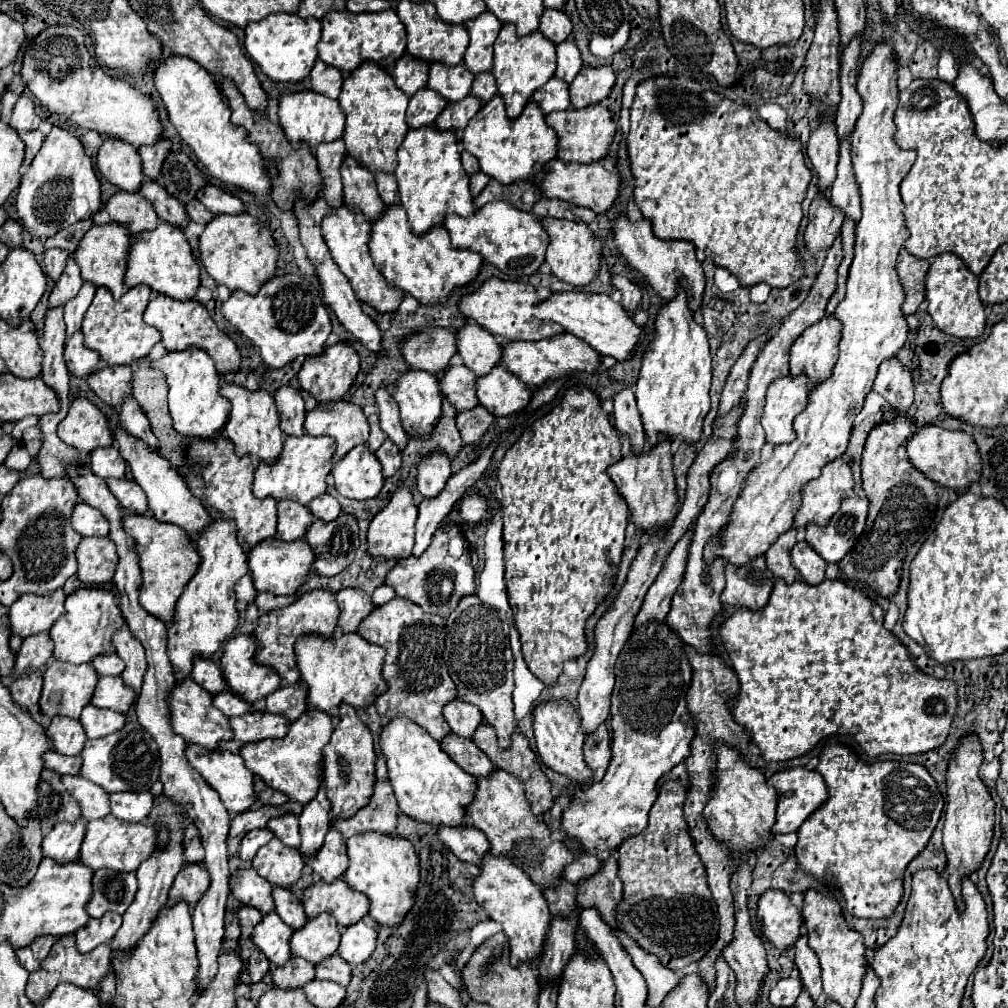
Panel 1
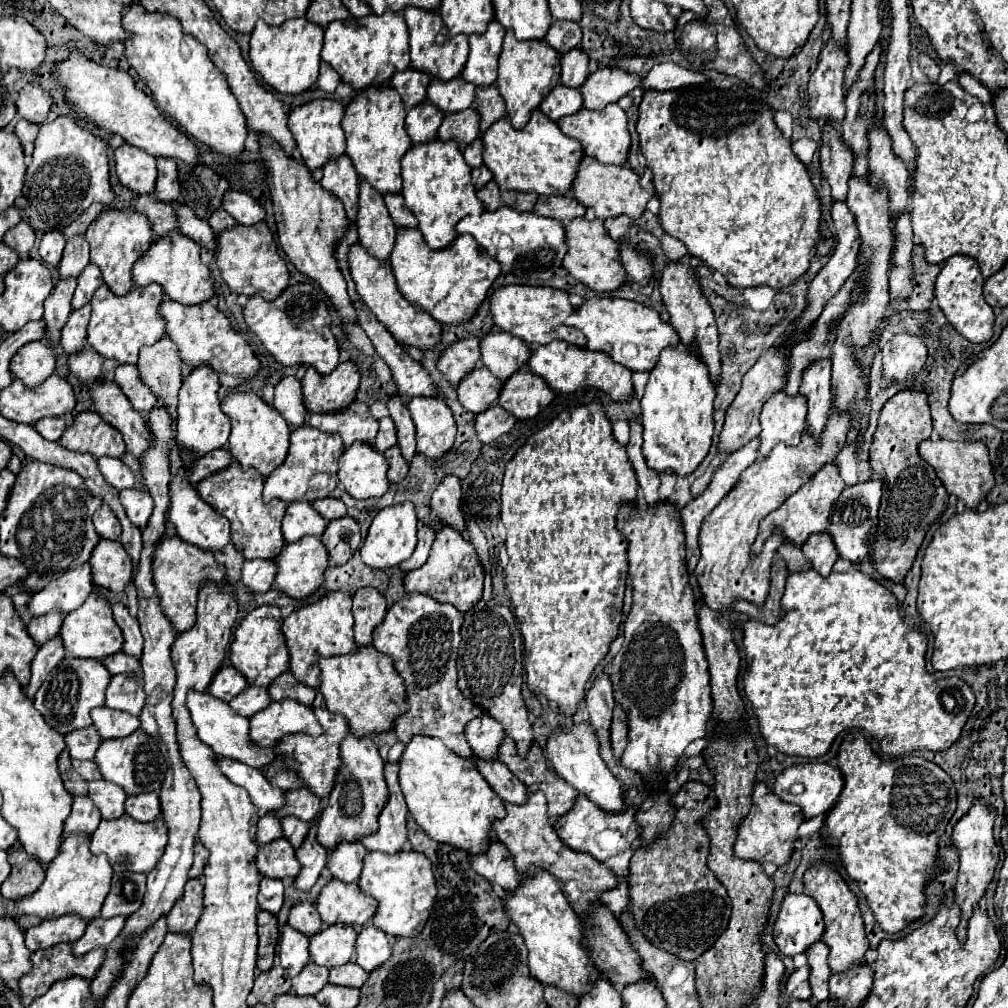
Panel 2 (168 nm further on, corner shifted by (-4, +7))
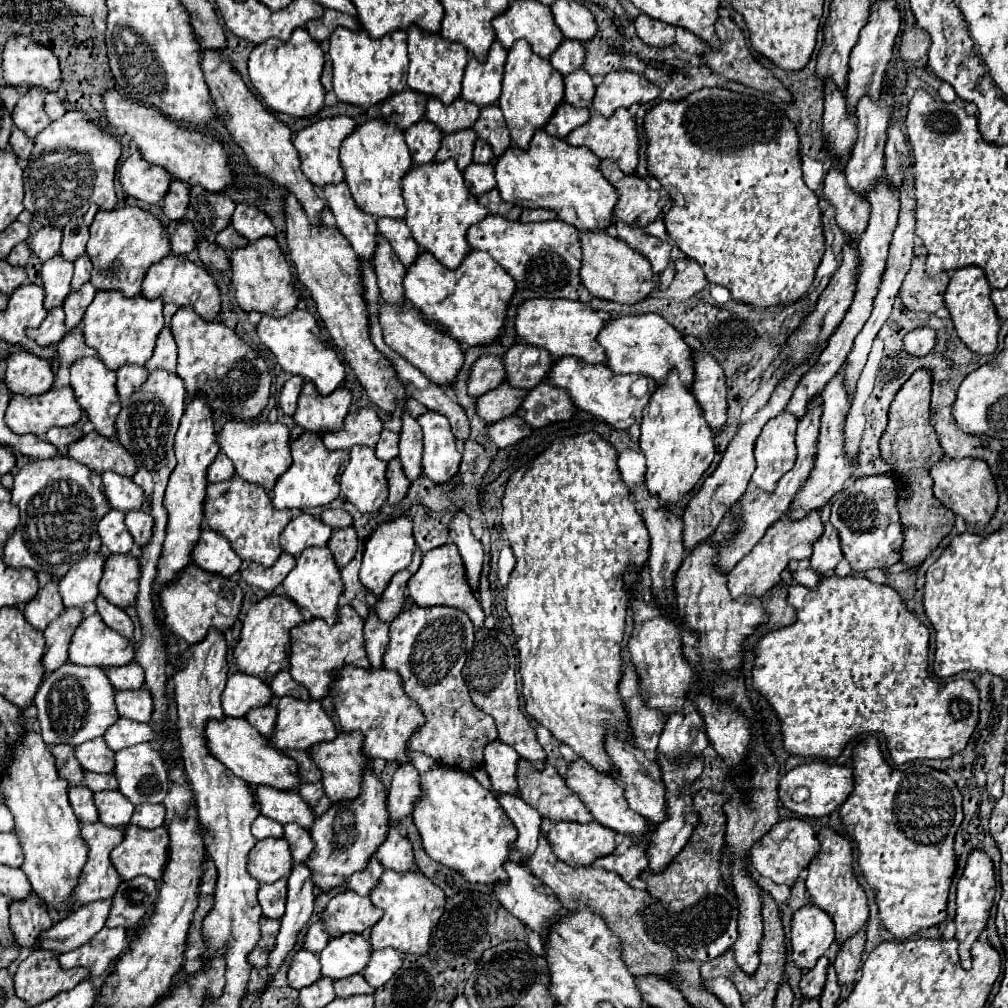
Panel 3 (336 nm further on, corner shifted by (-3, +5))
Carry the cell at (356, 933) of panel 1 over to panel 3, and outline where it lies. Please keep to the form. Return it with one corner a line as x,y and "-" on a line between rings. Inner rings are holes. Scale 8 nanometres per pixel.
392,948
372,950
372,960
368,960
368,968
364,968
364,978
372,988
380,988
386,984
392,974
402,966
402,954

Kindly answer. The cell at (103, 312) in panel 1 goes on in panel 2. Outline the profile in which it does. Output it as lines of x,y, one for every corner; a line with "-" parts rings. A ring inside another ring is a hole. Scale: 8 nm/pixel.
103,284
95,290
91,298
91,322
87,328
87,344
93,346
105,358
113,358
121,364
135,364
137,354
143,346
151,346
165,334
165,320
159,314
163,302
163,290
157,284
145,288
133,288
127,296
115,296

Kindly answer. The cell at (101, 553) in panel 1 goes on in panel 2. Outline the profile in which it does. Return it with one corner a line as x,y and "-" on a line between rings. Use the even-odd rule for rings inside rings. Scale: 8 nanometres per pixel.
101,540
91,556
93,566
93,582
111,592
123,592
125,586
131,584
133,578
133,562
125,552
121,542

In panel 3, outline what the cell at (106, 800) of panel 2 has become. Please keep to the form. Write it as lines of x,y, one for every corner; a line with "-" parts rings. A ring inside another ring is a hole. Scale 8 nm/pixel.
102,790
94,792
94,802
100,812
100,822
108,826
124,826
130,822
134,806
124,794
118,790

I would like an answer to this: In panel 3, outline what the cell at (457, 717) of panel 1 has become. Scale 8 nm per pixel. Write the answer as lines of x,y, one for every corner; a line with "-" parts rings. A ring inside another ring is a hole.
492,740
488,746
484,746
484,770
488,772
492,780
492,792
494,794
516,794
516,762
518,754
510,744
504,744
502,740

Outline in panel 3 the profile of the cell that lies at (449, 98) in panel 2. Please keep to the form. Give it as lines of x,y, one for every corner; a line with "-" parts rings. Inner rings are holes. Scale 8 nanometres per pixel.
458,96
450,106
440,104
440,100
428,100
426,106
426,118
434,122
442,132
456,132
464,128
472,128
478,118
480,108
472,102
464,102
462,96

